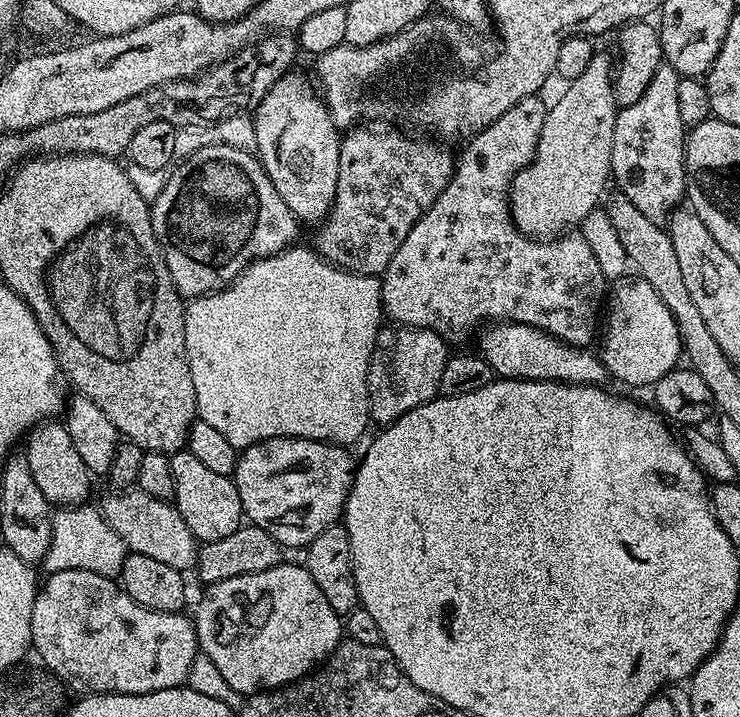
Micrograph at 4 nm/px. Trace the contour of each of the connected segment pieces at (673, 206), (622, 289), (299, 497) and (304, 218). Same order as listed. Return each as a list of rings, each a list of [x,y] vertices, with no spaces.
[[[668,63],[661,64],[658,70],[654,70],[654,78],[650,78],[650,86],[646,86],[642,98],[638,98],[634,106],[620,108],[614,122],[611,179],[621,188],[618,189],[625,199],[633,203],[646,218],[652,219],[658,225],[663,225],[681,207],[685,199],[687,186],[687,178],[684,175],[686,122],[678,110],[678,82],[681,79]]]
[[[628,279],[617,281],[609,291],[602,318],[600,357],[609,377],[628,386],[650,388],[679,365],[683,340],[676,320],[654,288],[645,280]]]
[[[275,436],[272,440],[263,440],[251,444],[239,453],[236,462],[236,489],[238,498],[244,507],[245,517],[255,527],[266,530],[285,549],[303,549],[322,530],[337,523],[344,515],[344,503],[352,489],[354,475],[354,456],[347,447],[338,444],[325,444],[323,440],[299,440],[293,436]]]
[[[292,75],[281,76],[254,109],[254,152],[270,182],[274,182],[274,190],[301,225],[316,226],[327,218],[336,197],[342,136],[327,103],[312,93],[302,77]]]

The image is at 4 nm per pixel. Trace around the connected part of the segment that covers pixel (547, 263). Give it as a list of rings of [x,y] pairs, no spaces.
[[[539,95],[522,98],[517,104],[510,106],[510,110],[506,110],[506,114],[502,114],[502,118],[498,118],[498,122],[494,122],[489,128],[484,128],[476,133],[465,143],[468,145],[464,148],[464,157],[461,160],[459,157],[458,163],[453,167],[452,177],[446,186],[446,190],[442,190],[442,194],[438,194],[434,206],[430,206],[430,210],[426,210],[426,214],[422,214],[422,218],[414,226],[414,230],[410,230],[410,234],[406,234],[406,242],[402,242],[402,246],[398,246],[398,254],[394,254],[394,258],[390,258],[390,266],[382,274],[380,302],[383,315],[387,319],[388,316],[392,319],[389,321],[409,328],[431,328],[432,331],[437,332],[448,342],[466,339],[472,331],[475,333],[485,322],[535,324],[546,334],[564,340],[567,344],[573,344],[575,348],[588,348],[591,345],[591,340],[597,339],[598,321],[601,319],[602,305],[606,300],[606,281],[602,274],[602,266],[598,266],[598,258],[594,258],[594,250],[590,250],[590,246],[586,246],[584,235],[579,231],[572,230],[550,240],[533,240],[532,237],[521,234],[512,225],[512,214],[508,210],[508,188],[512,185],[516,173],[528,167],[533,154],[536,153],[538,138],[542,134],[542,122],[546,118],[548,108],[540,99]]]

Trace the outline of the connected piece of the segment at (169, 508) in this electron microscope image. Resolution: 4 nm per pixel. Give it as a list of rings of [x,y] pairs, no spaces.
[[[116,490],[113,493],[113,496],[99,501],[98,507],[128,552],[146,554],[146,558],[154,558],[157,562],[181,570],[195,565],[198,541],[194,534],[190,534],[190,526],[182,522],[182,514],[178,514],[175,503],[150,498],[150,494],[139,490]]]

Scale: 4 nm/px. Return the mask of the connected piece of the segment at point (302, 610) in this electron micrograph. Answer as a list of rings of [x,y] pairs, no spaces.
[[[281,562],[265,572],[242,574],[234,578],[226,578],[217,584],[207,585],[203,591],[204,597],[201,598],[200,605],[196,608],[196,616],[194,615],[199,651],[206,658],[210,658],[210,662],[214,662],[214,666],[218,666],[222,678],[226,678],[226,682],[230,686],[234,686],[234,690],[238,690],[245,698],[253,696],[255,692],[268,692],[272,688],[283,688],[285,684],[295,684],[297,680],[301,680],[303,676],[308,675],[317,666],[323,664],[342,642],[344,631],[341,613],[335,612],[330,606],[330,602],[326,602],[326,597],[318,590],[318,582],[314,582],[314,578],[310,578],[307,567],[300,565],[299,568],[296,564]]]

